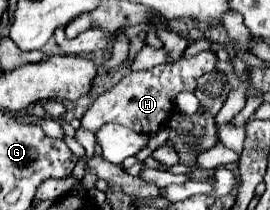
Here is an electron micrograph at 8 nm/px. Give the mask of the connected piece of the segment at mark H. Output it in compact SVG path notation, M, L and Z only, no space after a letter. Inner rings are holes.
M211 50L199 52L191 58L181 58L175 64L159 64L147 72L131 72L125 76L113 90L101 94L93 106L87 110L87 114L81 118L81 126L89 132L97 132L103 124L115 122L121 126L127 126L135 132L153 134L161 130L161 124L165 126L169 116L175 108L175 96L183 90L193 92L197 78L205 72L215 70L215 54Z

